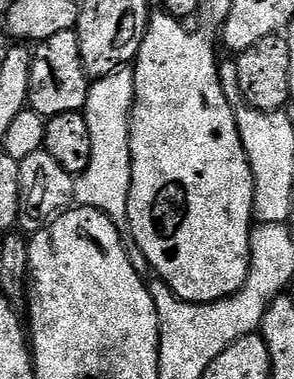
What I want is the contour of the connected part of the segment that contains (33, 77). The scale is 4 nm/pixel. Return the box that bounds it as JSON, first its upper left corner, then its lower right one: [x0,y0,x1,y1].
[28,30,91,117]

